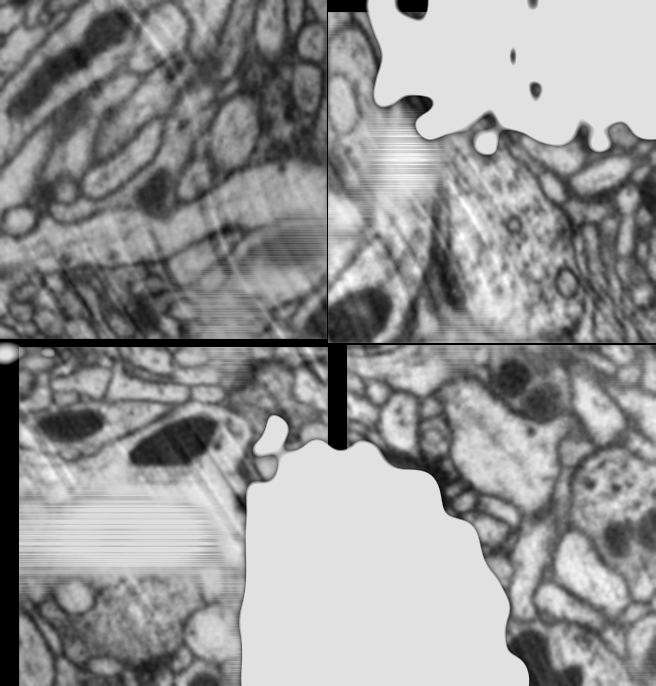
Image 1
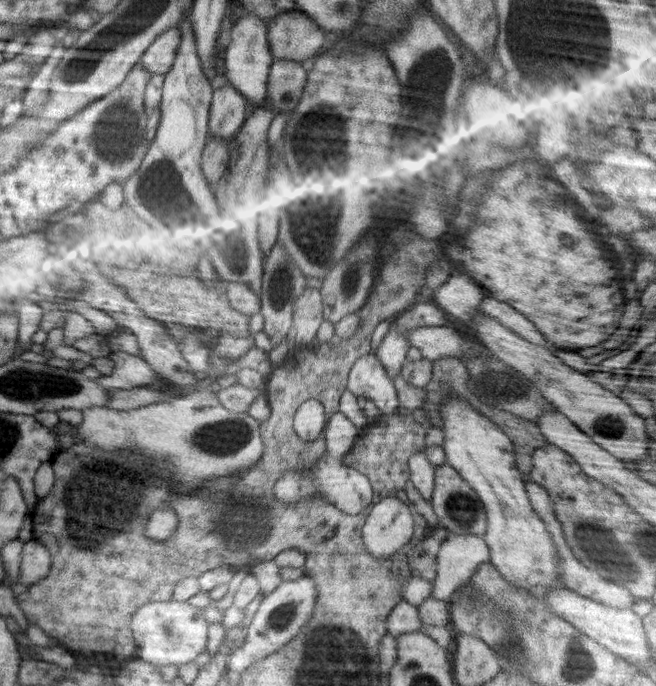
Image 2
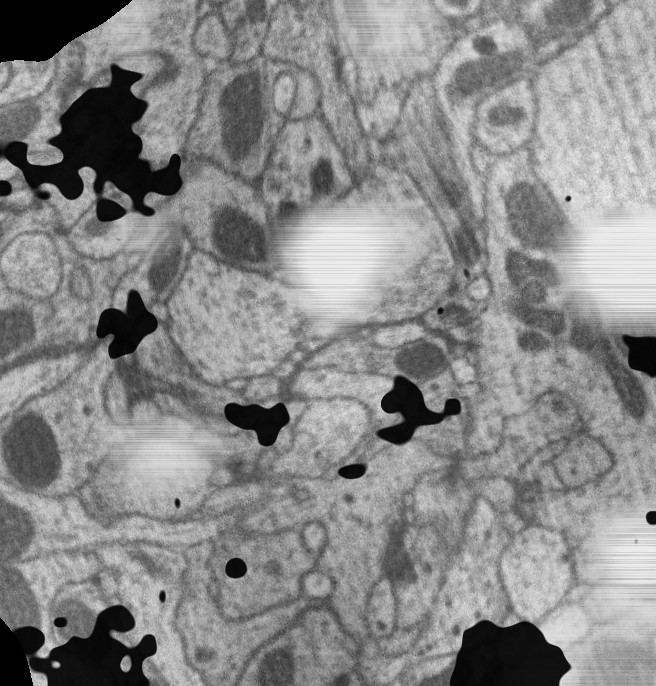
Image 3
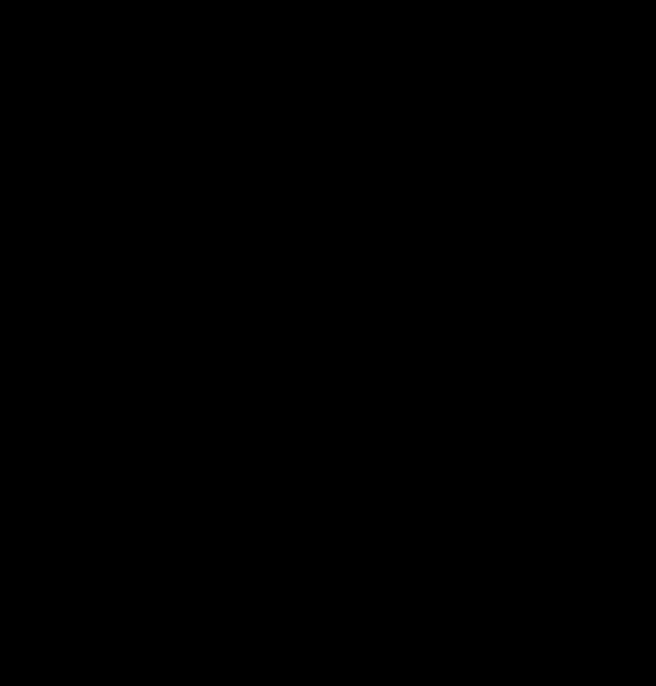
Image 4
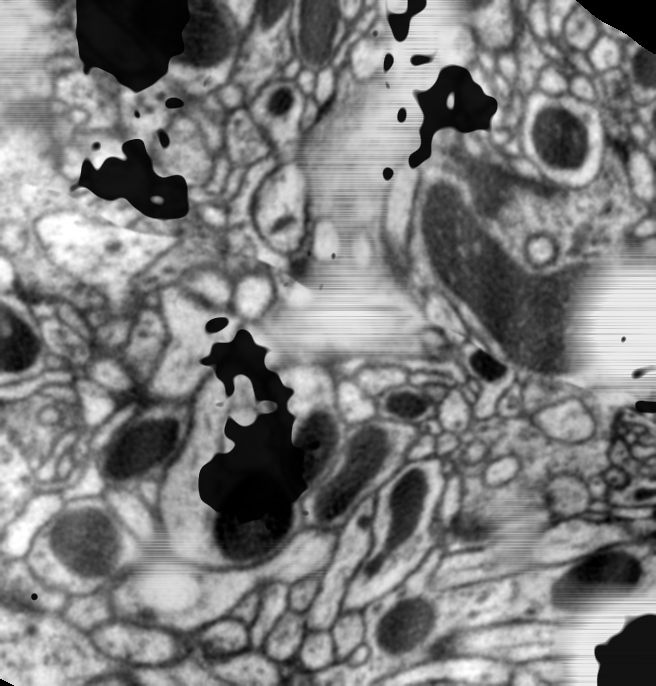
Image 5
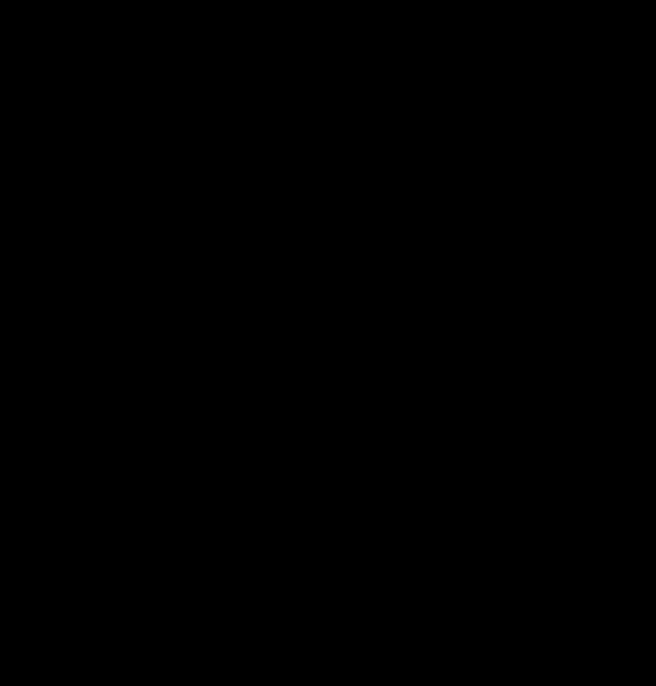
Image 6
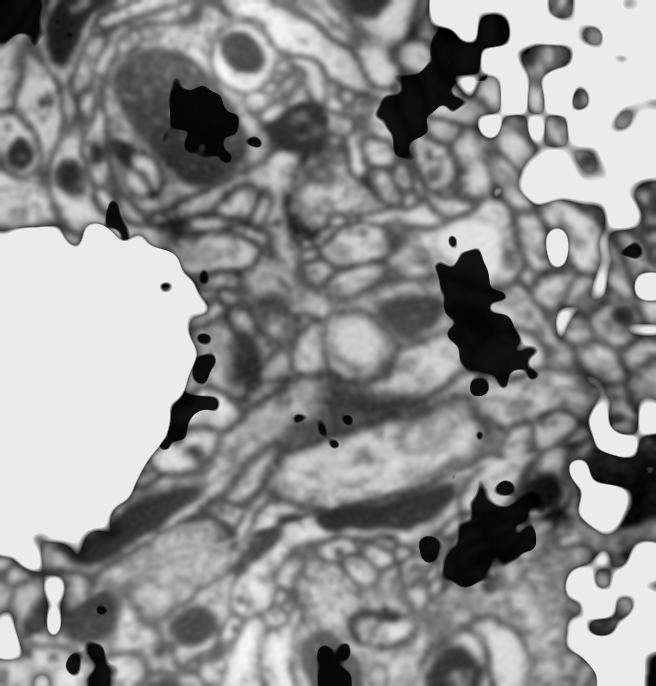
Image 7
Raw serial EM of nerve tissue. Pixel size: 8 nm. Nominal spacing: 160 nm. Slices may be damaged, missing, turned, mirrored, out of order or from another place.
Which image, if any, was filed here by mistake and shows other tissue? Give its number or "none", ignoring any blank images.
3

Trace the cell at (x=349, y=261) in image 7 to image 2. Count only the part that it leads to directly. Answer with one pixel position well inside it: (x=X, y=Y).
(x=168, y=189)

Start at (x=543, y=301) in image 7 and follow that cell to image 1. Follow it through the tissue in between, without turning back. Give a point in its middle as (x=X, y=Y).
(x=163, y=38)

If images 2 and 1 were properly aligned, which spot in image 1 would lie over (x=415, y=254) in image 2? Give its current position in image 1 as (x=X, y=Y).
(x=432, y=298)

